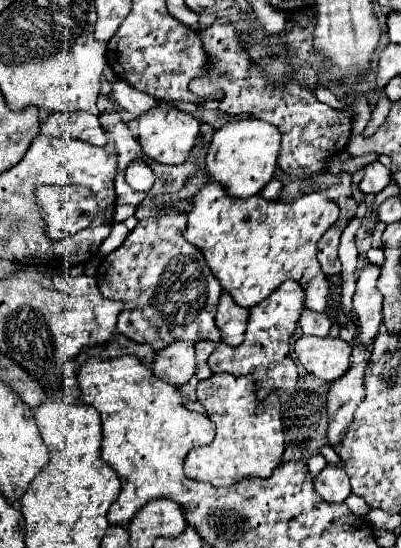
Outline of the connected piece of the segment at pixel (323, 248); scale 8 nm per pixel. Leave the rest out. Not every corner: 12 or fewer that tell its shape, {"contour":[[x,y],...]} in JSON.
{"contour":[[343,211],[319,241],[317,259],[333,287],[339,285],[339,239],[355,211]]}

